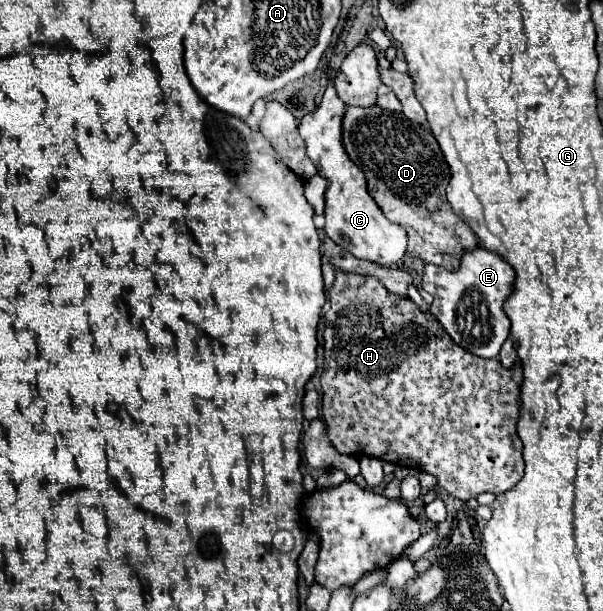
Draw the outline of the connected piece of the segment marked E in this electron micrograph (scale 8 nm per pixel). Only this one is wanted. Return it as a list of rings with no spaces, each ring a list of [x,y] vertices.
[[[474,247],[462,255],[458,271],[426,265],[422,289],[434,297],[430,309],[456,345],[462,345],[462,349],[476,357],[496,359],[500,347],[510,335],[510,321],[502,311],[502,303],[512,293],[512,279],[514,269],[498,253]]]

